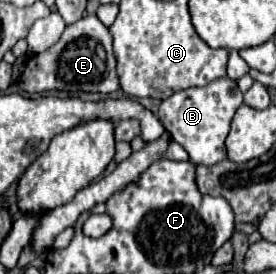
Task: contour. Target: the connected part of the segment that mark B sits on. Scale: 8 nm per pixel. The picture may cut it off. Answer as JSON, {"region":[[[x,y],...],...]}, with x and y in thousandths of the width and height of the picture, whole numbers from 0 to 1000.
{"region":[[[815,277],[736,321],[634,336],[620,358],[583,372],[576,438],[591,445],[598,474],[620,482],[620,504],[678,547],[685,584],[707,606],[772,606],[815,577],[815,504],[830,489],[830,453],[873,380],[880,343],[859,321],[859,299]]]}

